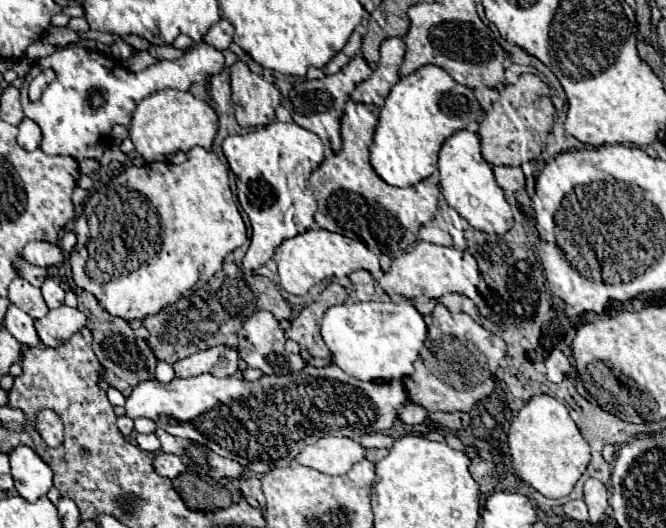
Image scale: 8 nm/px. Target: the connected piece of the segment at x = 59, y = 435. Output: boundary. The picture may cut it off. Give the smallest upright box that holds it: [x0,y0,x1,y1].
[36,409,64,447]

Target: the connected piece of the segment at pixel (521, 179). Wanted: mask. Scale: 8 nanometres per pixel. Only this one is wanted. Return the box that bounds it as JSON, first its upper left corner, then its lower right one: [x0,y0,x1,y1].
[494,167,525,193]

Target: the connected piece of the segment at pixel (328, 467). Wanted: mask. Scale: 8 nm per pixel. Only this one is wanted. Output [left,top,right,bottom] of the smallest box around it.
[298,437,366,475]

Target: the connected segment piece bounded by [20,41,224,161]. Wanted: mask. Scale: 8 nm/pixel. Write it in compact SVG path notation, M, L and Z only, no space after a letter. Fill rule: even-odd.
M194 43L180 59L174 61L158 61L144 71L130 73L126 67L114 63L112 59L100 55L94 49L86 47L66 47L50 57L38 59L28 75L24 77L24 85L20 89L22 93L22 109L24 115L38 123L42 129L42 151L46 155L70 155L76 161L82 159L100 159L106 139L112 131L114 123L120 123L124 127L130 125L132 113L138 107L138 103L148 97L150 93L156 93L160 89L178 89L178 91L190 91L196 83L206 83L212 75L218 75L224 69L224 55L222 51L214 49L208 43ZM52 69L56 73L54 81L44 89L42 97L38 101L28 99L28 85L30 81L40 75L42 71Z

